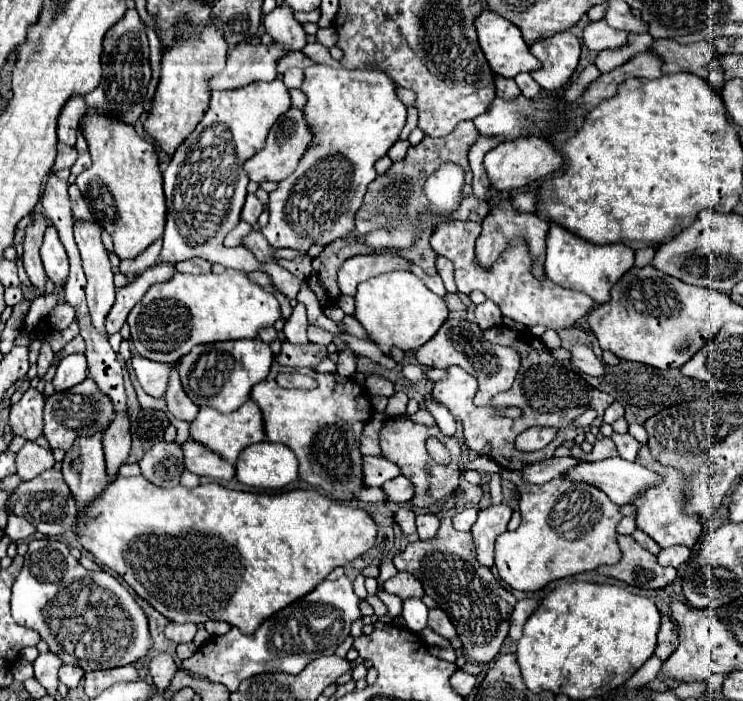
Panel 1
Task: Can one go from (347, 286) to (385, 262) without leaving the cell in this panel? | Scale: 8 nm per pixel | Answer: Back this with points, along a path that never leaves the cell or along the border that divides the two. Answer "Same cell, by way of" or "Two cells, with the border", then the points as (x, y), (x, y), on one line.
Same cell, by way of (363, 274)

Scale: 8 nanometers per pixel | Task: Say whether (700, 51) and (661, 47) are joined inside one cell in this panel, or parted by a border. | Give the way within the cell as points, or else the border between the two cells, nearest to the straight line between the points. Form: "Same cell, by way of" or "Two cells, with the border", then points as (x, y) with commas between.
Same cell, by way of (680, 52)

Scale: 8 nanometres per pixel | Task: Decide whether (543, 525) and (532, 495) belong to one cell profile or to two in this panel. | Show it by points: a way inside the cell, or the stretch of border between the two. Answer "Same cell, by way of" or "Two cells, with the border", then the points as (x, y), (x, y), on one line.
Same cell, by way of (545, 508)

